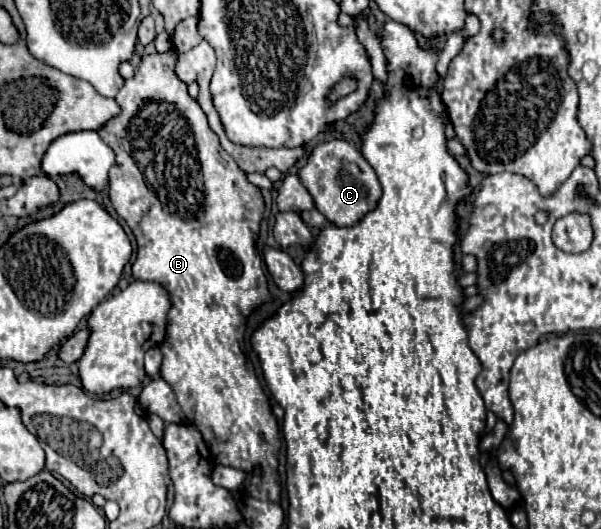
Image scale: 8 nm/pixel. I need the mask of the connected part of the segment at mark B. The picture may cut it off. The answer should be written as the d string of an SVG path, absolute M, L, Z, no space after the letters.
M189 16L183 22L179 22L175 36L173 36L173 50L167 54L151 54L147 58L143 58L141 66L137 68L135 76L131 80L125 80L123 88L119 90L119 94L115 96L117 104L121 106L121 116L109 120L101 130L99 136L113 148L117 160L115 166L109 172L109 198L113 202L113 208L117 210L117 214L127 222L127 226L133 230L139 252L137 252L137 260L133 264L133 276L137 280L155 280L159 284L163 284L171 298L173 298L173 308L169 310L169 320L167 320L167 338L161 344L161 352L163 352L163 366L161 366L161 378L165 378L165 382L171 384L177 402L181 406L181 410L187 416L187 422L191 422L193 426L197 426L197 430L201 432L201 436L205 438L205 444L209 446L211 456L215 458L215 462L223 464L223 466L233 466L237 470L243 470L247 474L251 474L249 480L245 480L239 486L239 494L247 494L251 498L259 498L259 500L269 500L269 502L281 502L281 482L279 482L279 448L281 448L281 440L279 440L279 426L277 426L277 418L271 412L271 404L267 394L263 392L257 376L253 372L247 370L245 366L245 354L241 352L241 340L245 336L245 324L243 318L249 318L249 314L253 314L253 310L257 310L263 302L271 302L271 292L267 286L267 278L265 278L265 270L263 270L263 258L255 246L255 240L259 236L259 222L263 220L263 212L265 212L265 200L261 196L261 190L251 184L245 176L245 172L237 166L237 162L221 148L217 136L211 132L211 128L207 126L207 116L203 114L201 106L189 98L187 94L187 86L175 76L175 58L177 52L185 52L191 50L193 46L201 44L203 38L197 32L197 22L199 16Z

